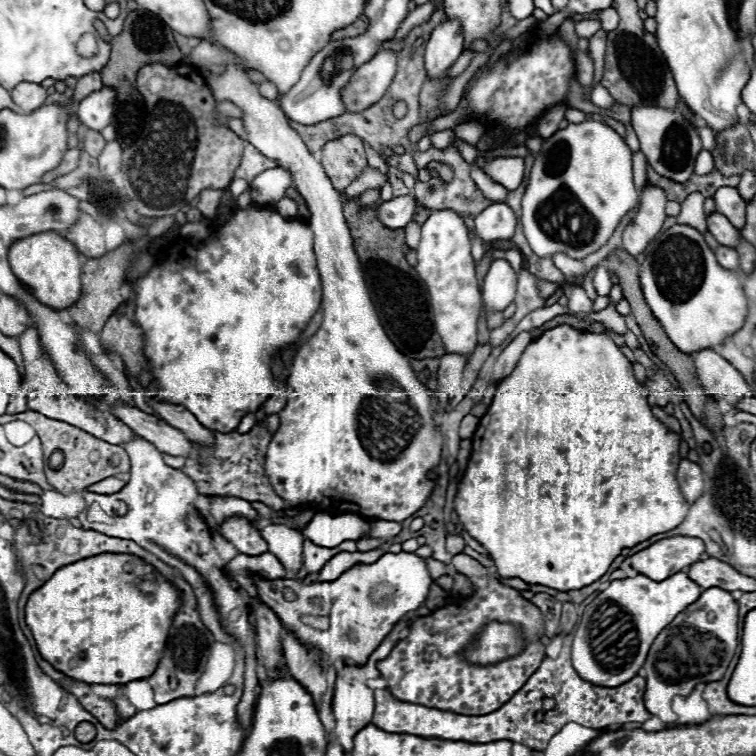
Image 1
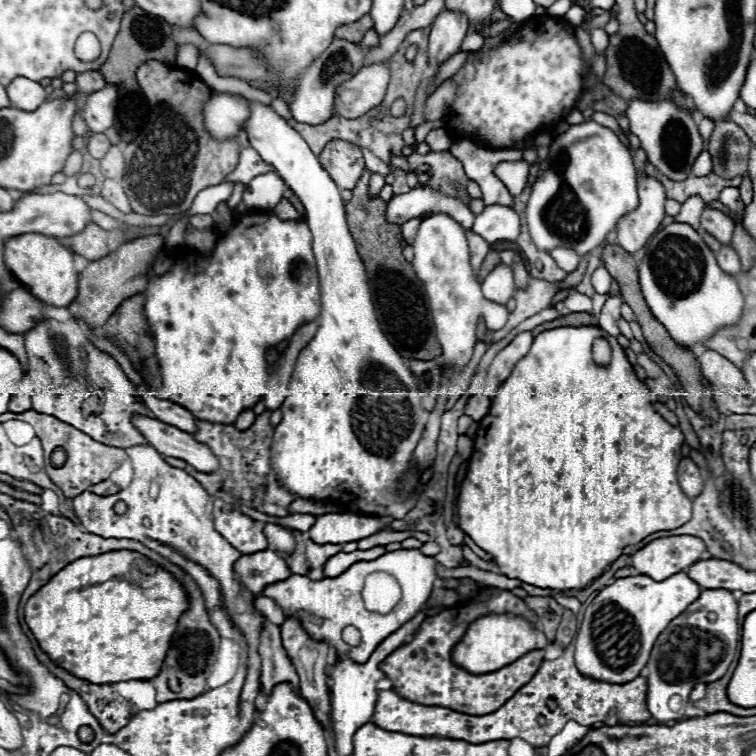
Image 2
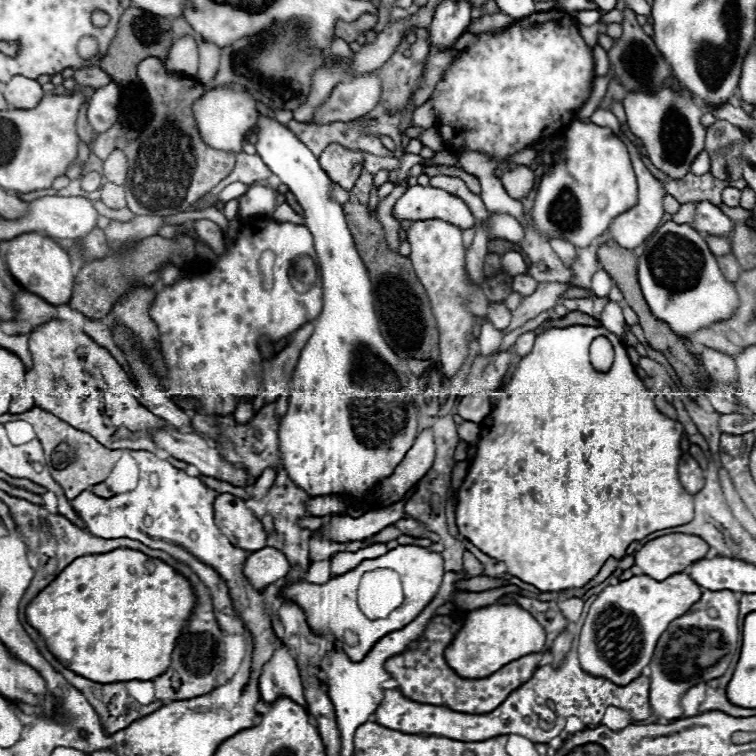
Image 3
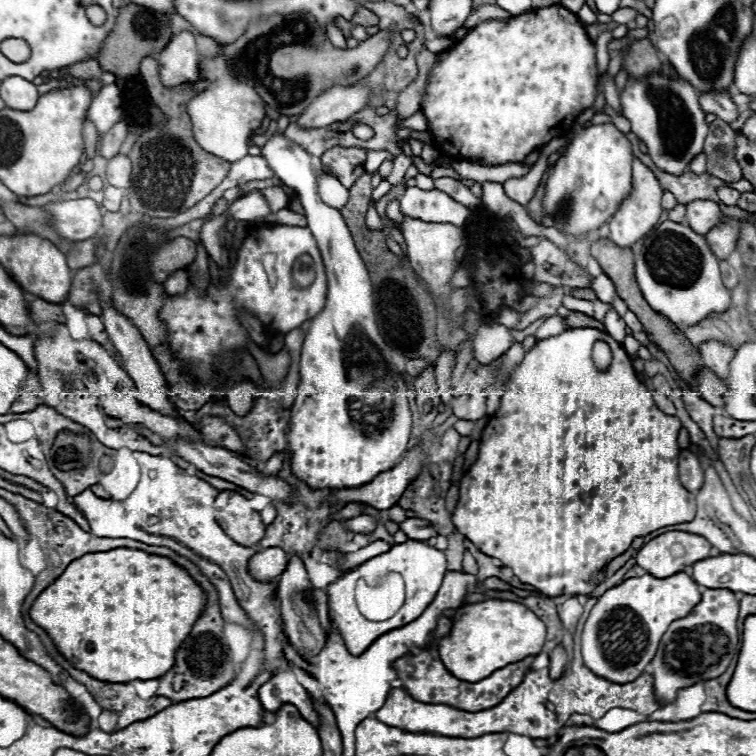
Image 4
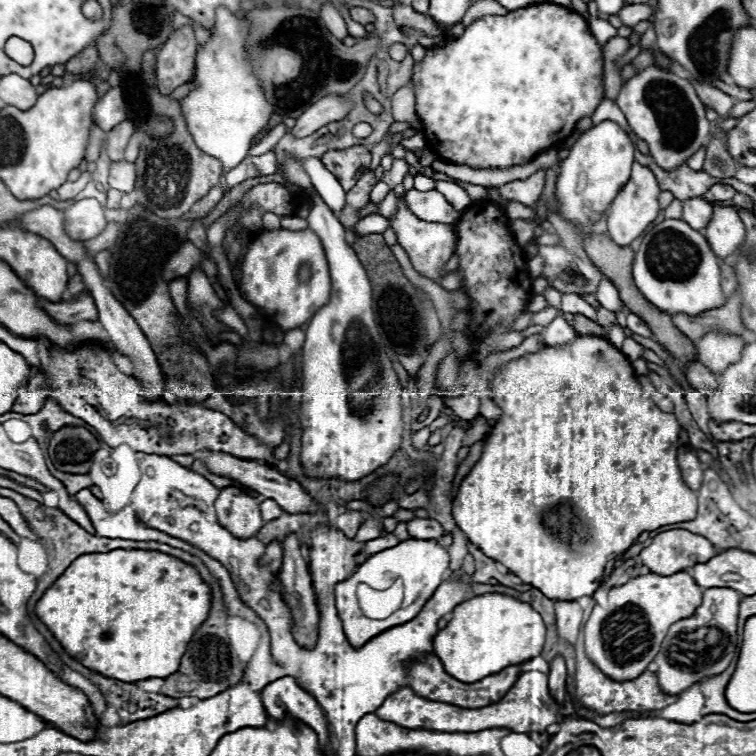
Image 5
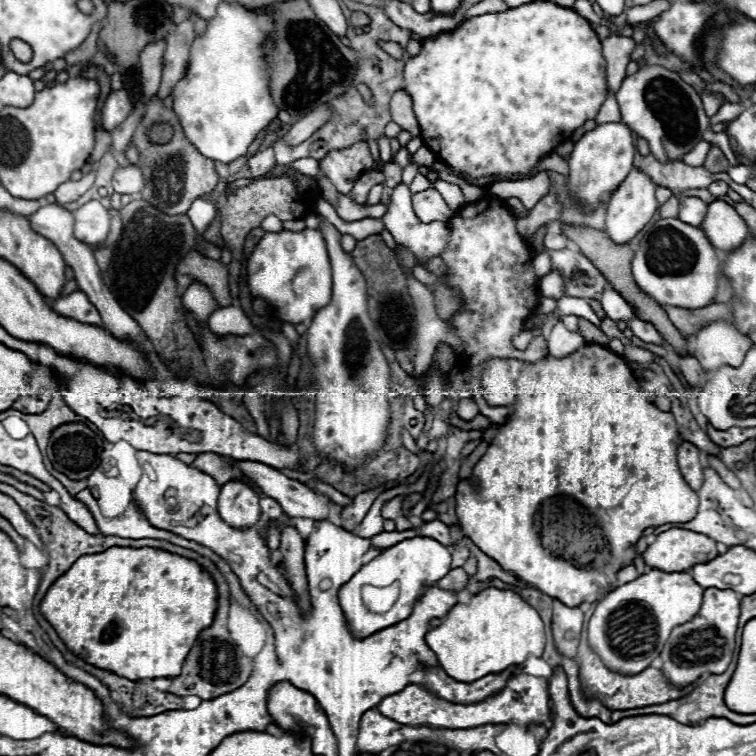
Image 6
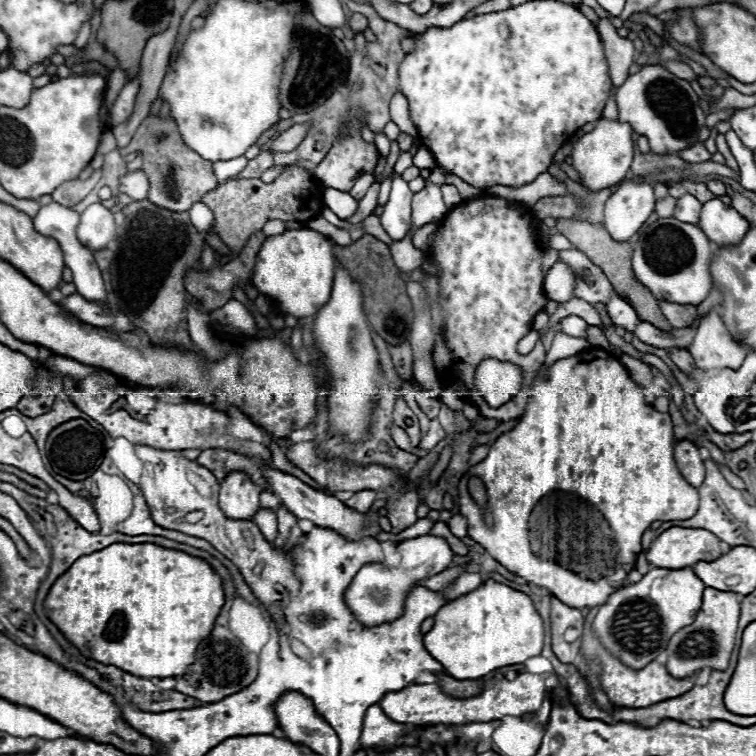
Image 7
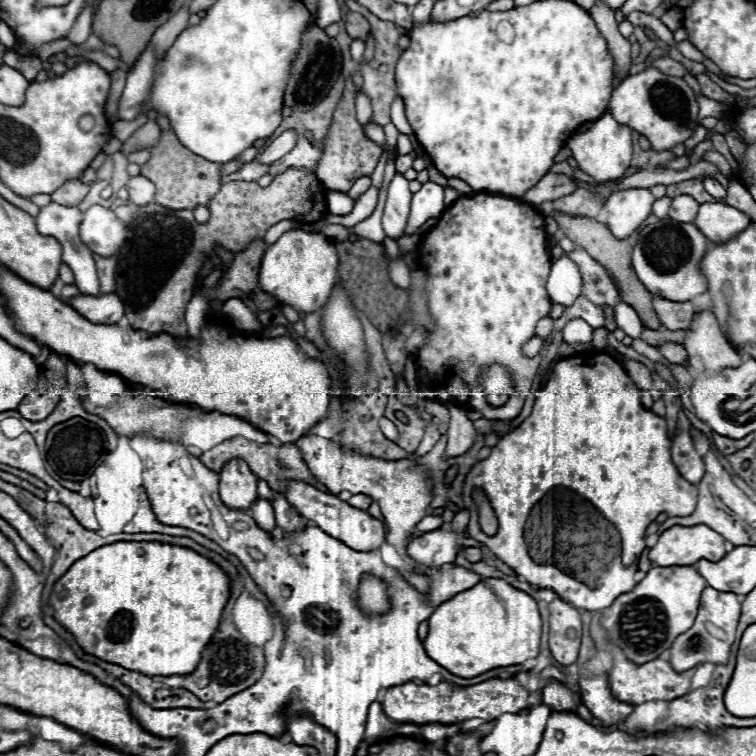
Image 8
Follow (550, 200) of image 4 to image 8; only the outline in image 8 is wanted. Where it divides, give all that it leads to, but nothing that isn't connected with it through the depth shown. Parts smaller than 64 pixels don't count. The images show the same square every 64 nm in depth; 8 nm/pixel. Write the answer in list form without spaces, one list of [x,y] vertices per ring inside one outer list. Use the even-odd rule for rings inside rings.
[[[608,112],[600,116],[592,128],[584,134],[574,134],[568,140],[568,148],[572,150],[572,158],[580,164],[580,170],[590,174],[596,182],[612,182],[624,176],[632,160],[632,130],[628,126],[620,126]]]

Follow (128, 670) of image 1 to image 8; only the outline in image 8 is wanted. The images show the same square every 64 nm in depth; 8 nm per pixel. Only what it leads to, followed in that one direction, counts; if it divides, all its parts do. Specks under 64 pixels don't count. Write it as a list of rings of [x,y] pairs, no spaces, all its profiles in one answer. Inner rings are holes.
[[[114,542],[76,560],[54,584],[50,604],[54,618],[76,636],[88,654],[146,676],[176,676],[196,670],[204,646],[218,630],[228,598],[230,578],[226,572],[190,548],[162,542]]]

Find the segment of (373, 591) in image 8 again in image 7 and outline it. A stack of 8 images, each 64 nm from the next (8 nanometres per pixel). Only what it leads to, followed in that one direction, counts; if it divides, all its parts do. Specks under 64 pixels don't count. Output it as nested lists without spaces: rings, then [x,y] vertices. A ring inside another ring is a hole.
[[[424,534],[424,536],[412,538],[412,540],[402,540],[398,544],[398,552],[402,554],[402,564],[400,566],[392,568],[392,566],[386,566],[386,564],[368,564],[356,574],[354,582],[350,584],[350,588],[344,594],[346,604],[350,606],[352,614],[364,626],[376,626],[376,624],[384,624],[384,622],[390,622],[390,620],[398,618],[402,614],[402,604],[404,604],[404,598],[406,598],[408,590],[418,586],[418,580],[440,574],[442,570],[446,570],[452,564],[452,558],[454,558],[454,552],[452,552],[450,544],[446,542],[446,538],[432,536],[432,534]],[[370,590],[384,592],[384,598],[376,600],[370,594]]]

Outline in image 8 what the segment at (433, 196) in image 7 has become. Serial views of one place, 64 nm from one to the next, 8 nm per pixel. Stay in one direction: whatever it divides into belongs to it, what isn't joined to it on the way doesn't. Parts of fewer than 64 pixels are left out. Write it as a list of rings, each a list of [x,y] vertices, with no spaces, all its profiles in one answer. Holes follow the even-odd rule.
[[[424,182],[418,192],[412,194],[410,216],[406,226],[406,236],[414,234],[418,226],[422,226],[430,218],[438,218],[444,212],[444,188],[434,182]]]

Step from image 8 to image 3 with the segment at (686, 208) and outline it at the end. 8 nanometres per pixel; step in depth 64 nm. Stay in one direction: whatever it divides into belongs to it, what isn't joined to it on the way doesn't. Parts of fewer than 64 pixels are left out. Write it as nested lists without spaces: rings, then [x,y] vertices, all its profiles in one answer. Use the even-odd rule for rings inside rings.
[[[698,202],[692,226],[702,234],[728,236],[732,232],[732,220],[712,202]]]

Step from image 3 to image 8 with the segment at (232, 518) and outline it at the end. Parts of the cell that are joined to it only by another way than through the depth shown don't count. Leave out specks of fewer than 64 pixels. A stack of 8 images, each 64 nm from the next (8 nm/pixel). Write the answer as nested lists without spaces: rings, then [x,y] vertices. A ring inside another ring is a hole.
[[[244,460],[226,462],[220,470],[220,498],[228,508],[248,510],[256,500],[256,482],[250,466]]]

